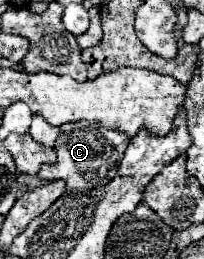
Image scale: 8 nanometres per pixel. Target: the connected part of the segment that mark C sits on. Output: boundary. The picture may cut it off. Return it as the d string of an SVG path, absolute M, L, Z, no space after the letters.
M76 121L76 123L64 123L60 127L60 135L56 139L56 157L58 161L54 165L42 165L38 171L40 179L60 179L66 183L66 189L94 189L102 183L110 181L116 175L118 163L122 161L124 149L128 145L130 137L120 133L118 129L110 131L104 129L100 123L88 123L88 121Z

